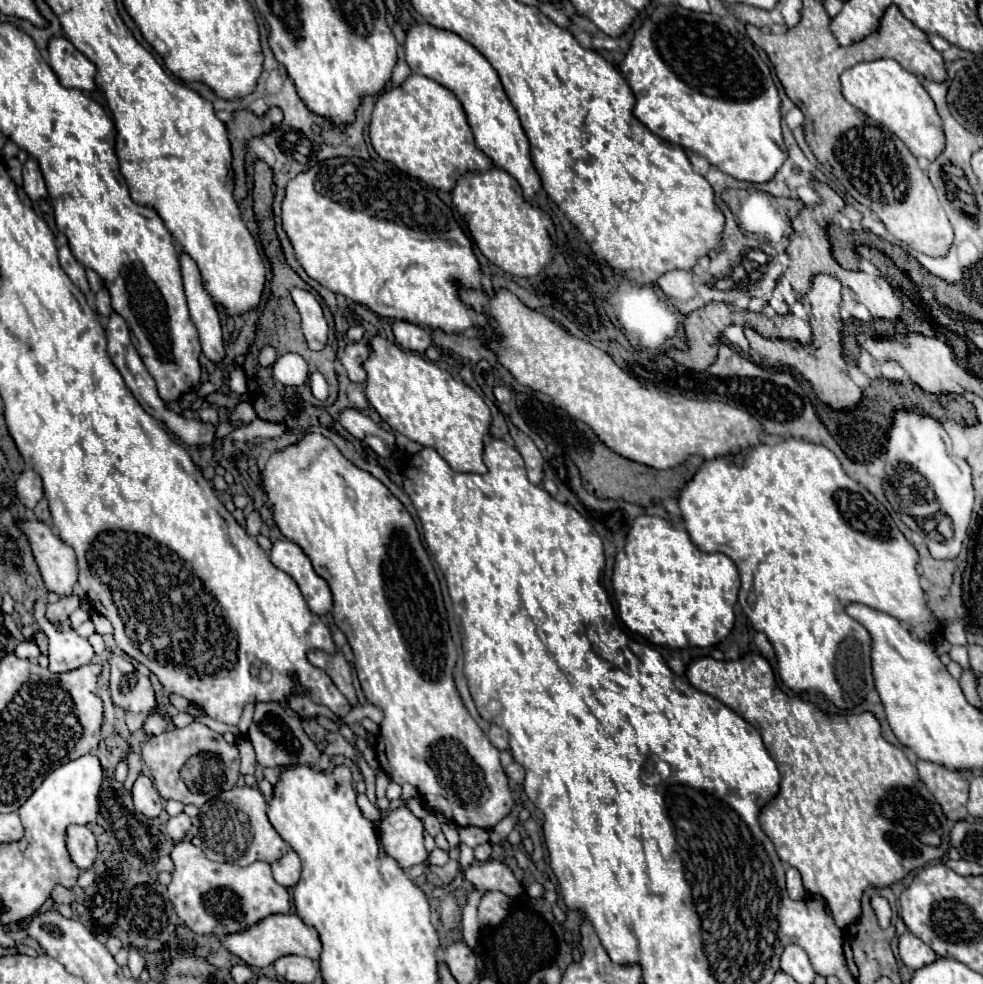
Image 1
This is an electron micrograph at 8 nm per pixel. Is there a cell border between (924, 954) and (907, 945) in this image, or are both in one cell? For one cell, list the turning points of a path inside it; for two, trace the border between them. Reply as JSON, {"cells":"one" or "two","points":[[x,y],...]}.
{"cells":"one","points":[[912,957]]}

